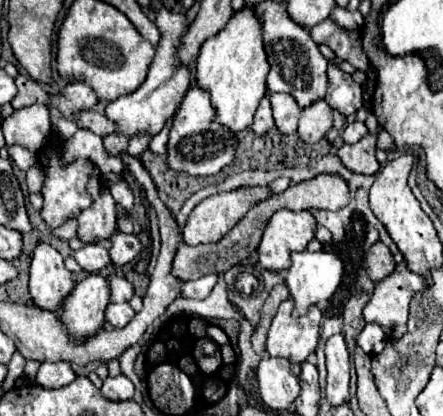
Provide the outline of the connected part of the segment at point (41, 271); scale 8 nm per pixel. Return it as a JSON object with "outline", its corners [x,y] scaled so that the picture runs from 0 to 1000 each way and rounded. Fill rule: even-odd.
{"outline":[[[88,582],[65,639],[65,702],[97,745],[133,745],[142,716],[165,697],[160,654],[142,635],[142,615],[106,582]]]}

